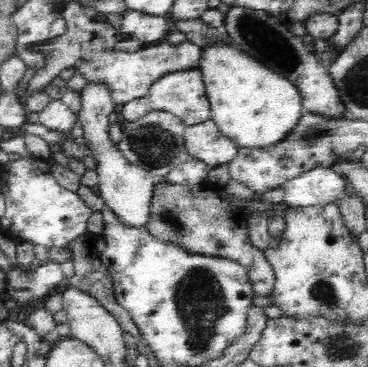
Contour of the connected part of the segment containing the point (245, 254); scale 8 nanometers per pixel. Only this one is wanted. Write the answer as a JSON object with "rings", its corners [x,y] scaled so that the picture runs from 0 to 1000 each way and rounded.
{"rings":[[[429,493],[408,542],[405,602],[386,619],[446,662],[473,665],[511,689],[614,703],[663,725],[696,807],[728,807],[747,755],[717,687],[677,654],[663,564],[598,534],[601,510],[557,493],[527,504],[473,504]]]}

